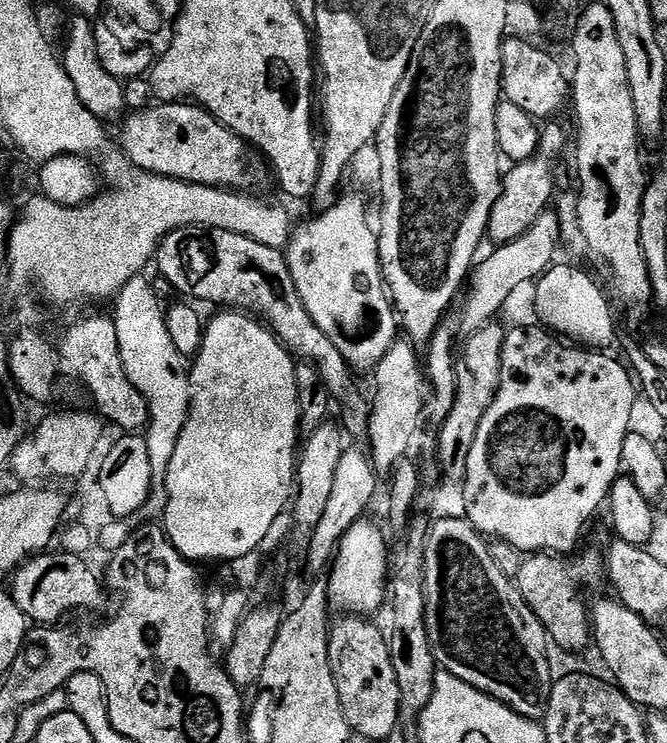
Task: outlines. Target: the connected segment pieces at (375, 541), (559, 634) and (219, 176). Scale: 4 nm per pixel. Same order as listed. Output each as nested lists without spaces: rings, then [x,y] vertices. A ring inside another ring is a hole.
[[[365,518],[342,538],[340,548],[330,567],[328,602],[340,614],[355,614],[365,618],[379,610],[390,596],[390,564],[388,568],[388,544],[376,524]]]
[[[584,552],[581,556],[573,555],[565,558],[560,554],[532,554],[527,557],[514,578],[516,589],[526,598],[530,610],[544,623],[551,643],[568,652],[580,652],[589,647],[594,631],[590,623],[590,608],[580,597],[580,587],[583,584],[592,584],[596,575],[603,573],[606,568],[605,561],[596,552]]]
[[[156,102],[143,111],[133,111],[129,116],[120,132],[120,144],[124,147],[123,155],[142,172],[153,172],[156,176],[169,176],[175,180],[233,190],[256,190],[264,180],[265,161],[259,155],[251,156],[248,153],[249,145],[243,138],[214,119],[206,109],[195,102]]]

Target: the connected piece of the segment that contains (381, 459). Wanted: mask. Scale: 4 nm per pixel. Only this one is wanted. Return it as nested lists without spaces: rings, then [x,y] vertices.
[[[398,338],[386,350],[382,362],[374,369],[376,397],[370,400],[372,413],[368,423],[367,445],[370,459],[377,473],[388,474],[401,460],[409,455],[412,439],[420,428],[420,419],[426,416],[426,372],[422,367],[422,356],[417,345],[407,338]]]

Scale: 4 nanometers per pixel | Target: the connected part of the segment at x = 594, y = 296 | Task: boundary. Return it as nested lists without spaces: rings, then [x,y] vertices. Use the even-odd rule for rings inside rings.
[[[557,263],[556,265],[553,265],[551,268],[549,268],[547,272],[545,272],[540,277],[540,279],[537,281],[537,284],[535,285],[535,288],[537,288],[536,294],[534,296],[534,308],[536,310],[537,316],[540,318],[539,323],[543,327],[548,328],[548,330],[552,331],[555,335],[564,337],[565,339],[568,339],[577,345],[591,348],[593,351],[609,351],[612,349],[611,347],[616,340],[616,324],[614,322],[614,316],[607,298],[604,296],[601,288],[584,271],[568,264],[559,264],[560,263]]]

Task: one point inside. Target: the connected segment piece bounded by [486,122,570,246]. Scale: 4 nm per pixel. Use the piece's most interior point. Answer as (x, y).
(525, 191)

